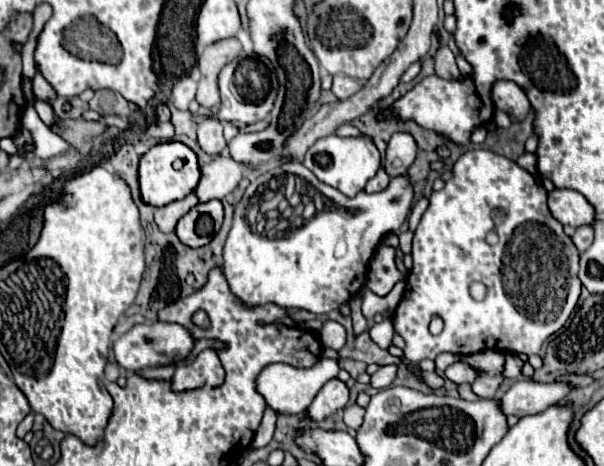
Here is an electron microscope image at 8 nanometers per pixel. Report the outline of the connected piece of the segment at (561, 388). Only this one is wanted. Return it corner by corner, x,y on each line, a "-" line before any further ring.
517,381
511,385
505,393
497,397
499,409
505,415
515,417
527,417
537,415
545,411
547,407
555,405
559,399
563,399
569,393
567,383
555,381
555,383
535,383
535,381

